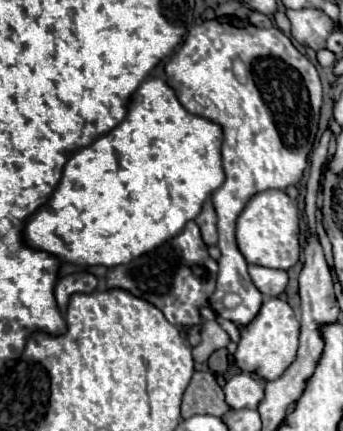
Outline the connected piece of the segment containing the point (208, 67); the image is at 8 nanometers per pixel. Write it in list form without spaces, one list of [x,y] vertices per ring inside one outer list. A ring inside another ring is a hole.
[[[218,17],[194,25],[188,31],[182,47],[166,63],[166,79],[190,113],[216,121],[224,131],[222,165],[226,181],[212,193],[218,213],[218,247],[222,251],[212,303],[222,319],[244,327],[244,323],[252,323],[264,297],[252,287],[248,263],[236,247],[236,219],[256,193],[286,189],[304,177],[308,153],[318,131],[322,101],[320,77],[308,57],[278,27],[258,29],[238,17]],[[236,59],[246,65],[246,83],[240,83],[232,71]],[[230,293],[240,297],[236,307],[224,305],[224,297]]]

